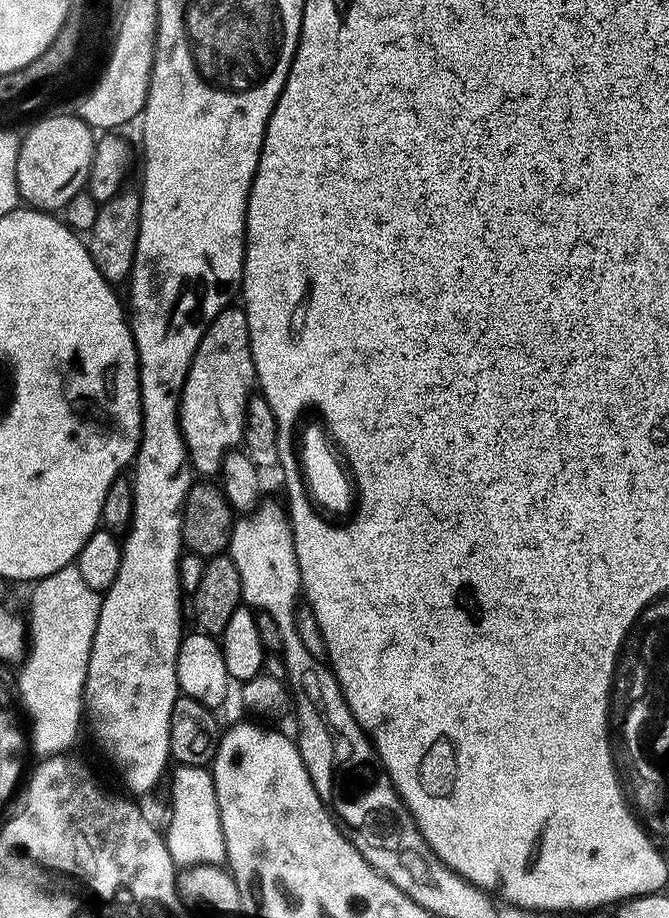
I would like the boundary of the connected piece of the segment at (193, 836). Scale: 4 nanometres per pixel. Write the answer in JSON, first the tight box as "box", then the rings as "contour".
{"box":[165,765,228,868],"contour":[[[183,765],[180,767],[181,769],[176,773],[173,773],[171,782],[170,782],[170,789],[172,788],[172,820],[170,822],[170,826],[168,830],[166,829],[165,835],[165,842],[169,848],[169,852],[177,864],[177,867],[185,868],[185,867],[192,867],[194,865],[200,865],[200,861],[196,860],[196,852],[228,852],[225,846],[225,834],[222,830],[221,826],[221,808],[218,806],[217,800],[217,788],[216,788],[216,780],[213,776],[213,773],[202,766],[197,765]]]}

